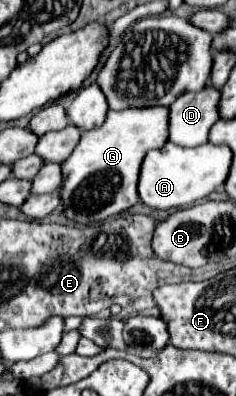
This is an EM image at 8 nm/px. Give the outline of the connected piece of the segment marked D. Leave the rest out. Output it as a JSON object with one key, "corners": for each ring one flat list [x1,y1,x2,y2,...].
{"corners":[[209,86,201,92,181,94,171,104,169,140,179,146,199,146,207,142,209,128,219,120,219,92]]}

